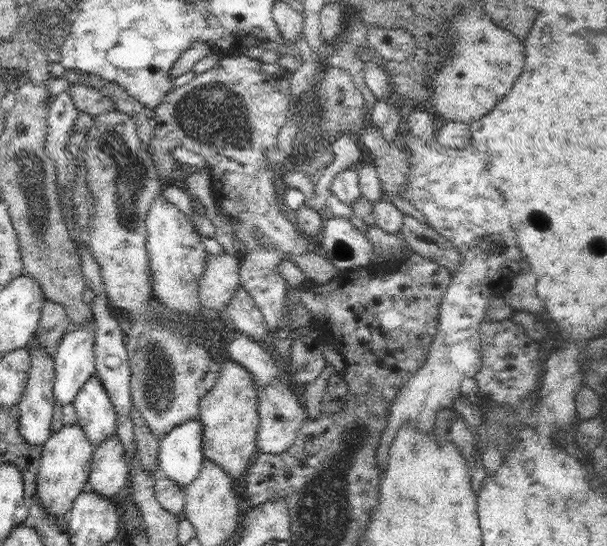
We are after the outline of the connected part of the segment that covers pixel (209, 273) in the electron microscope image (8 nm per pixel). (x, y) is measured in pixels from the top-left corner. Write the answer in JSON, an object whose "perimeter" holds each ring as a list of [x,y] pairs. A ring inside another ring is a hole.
{"perimeter":[[[221,252],[214,255],[207,253],[205,272],[199,278],[199,299],[201,304],[212,308],[224,316],[225,306],[241,286],[239,256]]]}

